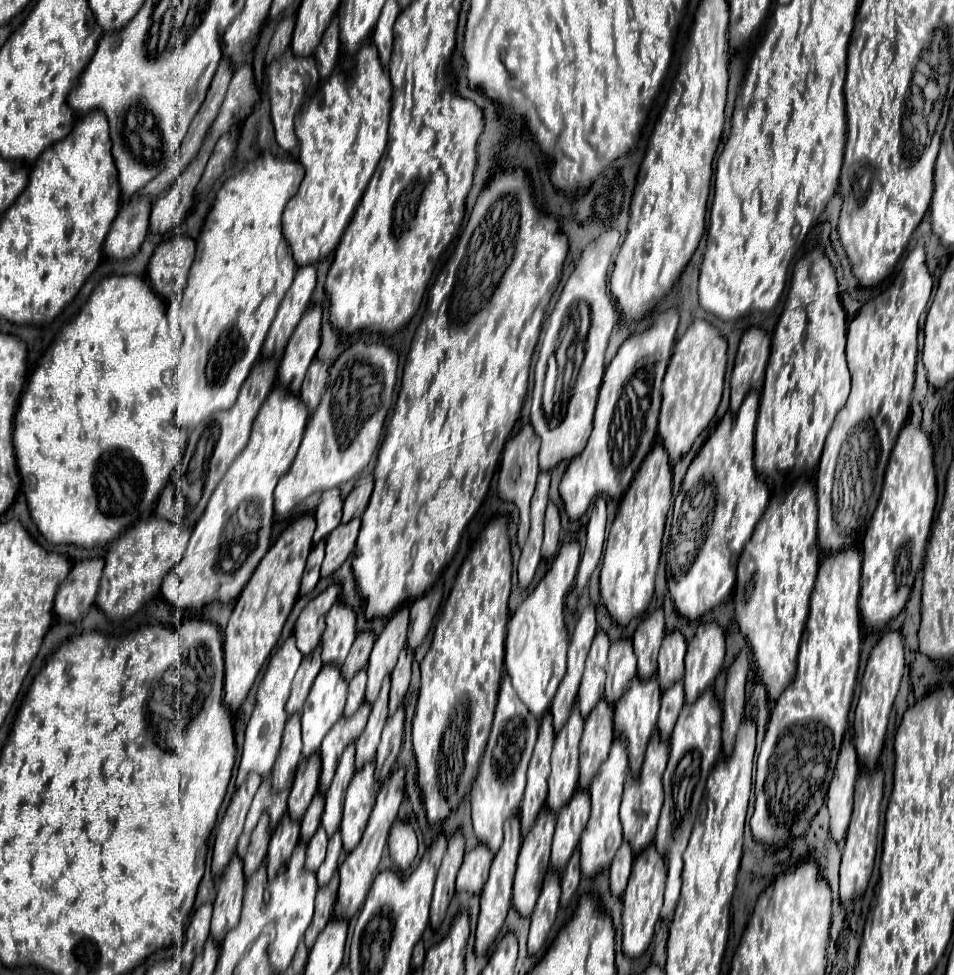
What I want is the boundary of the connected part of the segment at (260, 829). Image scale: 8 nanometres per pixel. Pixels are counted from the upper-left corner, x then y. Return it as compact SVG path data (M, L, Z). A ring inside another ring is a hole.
M263 815L251 835L251 843L249 843L249 849L247 849L247 855L243 859L245 863L245 877L249 879L257 869L259 865L263 863L265 855L267 855L267 845L269 845L269 817Z

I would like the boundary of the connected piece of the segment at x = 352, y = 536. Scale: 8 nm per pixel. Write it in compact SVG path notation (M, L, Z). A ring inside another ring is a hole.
M355 519L355 521L349 521L347 525L339 525L337 529L331 531L331 535L327 537L327 553L325 553L325 561L321 567L321 577L333 575L345 563L345 559L353 553L359 525L361 525L361 521Z

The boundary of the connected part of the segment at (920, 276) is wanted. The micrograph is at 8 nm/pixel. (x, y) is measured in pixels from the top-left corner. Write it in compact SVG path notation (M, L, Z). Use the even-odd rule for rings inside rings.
M915 247L903 261L893 285L873 303L863 305L847 329L847 361L853 387L845 409L827 435L817 469L819 547L837 553L853 547L867 531L877 507L881 485L895 439L909 415L911 389L915 383L917 333L921 313L927 309L933 279L925 265L925 249ZM895 401L895 407L893 407Z

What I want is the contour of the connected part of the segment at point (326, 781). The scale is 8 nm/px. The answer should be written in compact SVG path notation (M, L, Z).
M363 703L353 717L341 717L333 725L333 729L327 733L327 737L323 739L323 745L321 745L321 751L319 751L319 755L321 755L319 791L321 793L325 793L329 789L331 779L333 779L335 769L337 769L337 763L339 763L345 747L349 743L355 743L357 737L363 733L367 719L369 719L369 711L371 711L371 705Z

